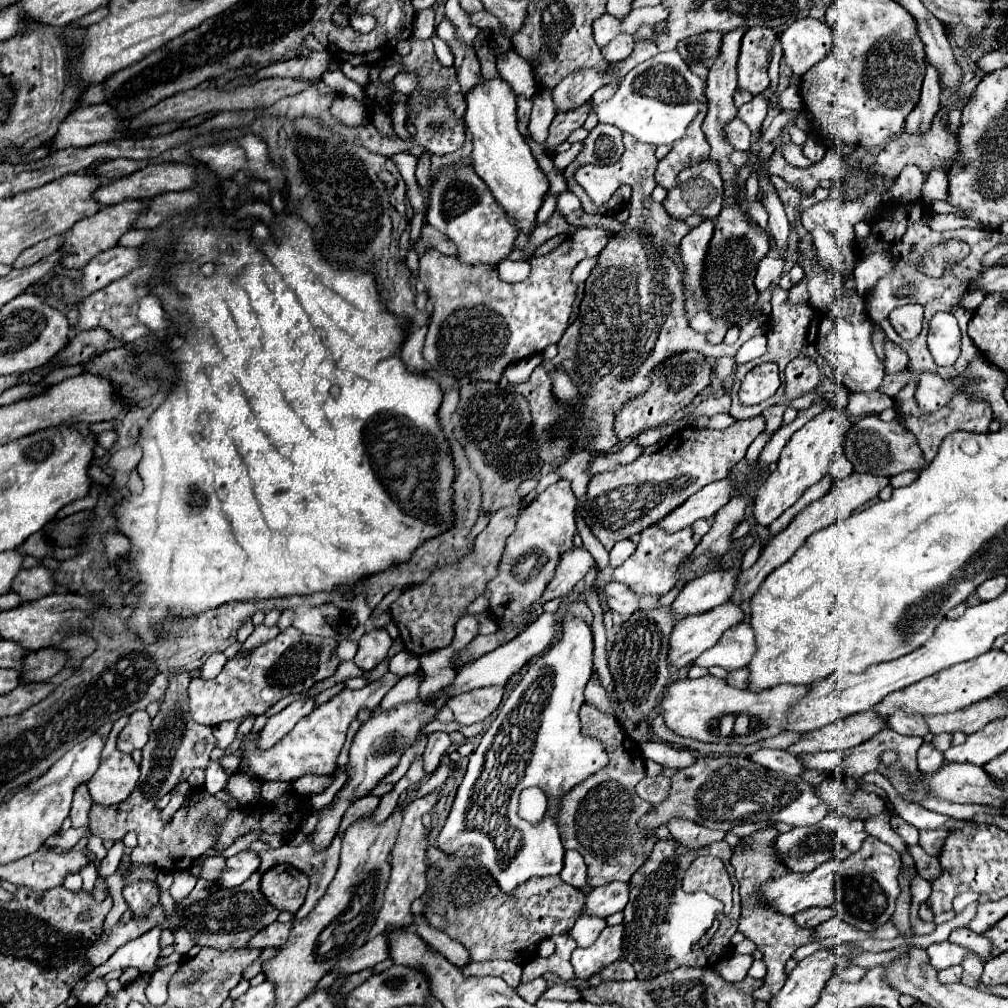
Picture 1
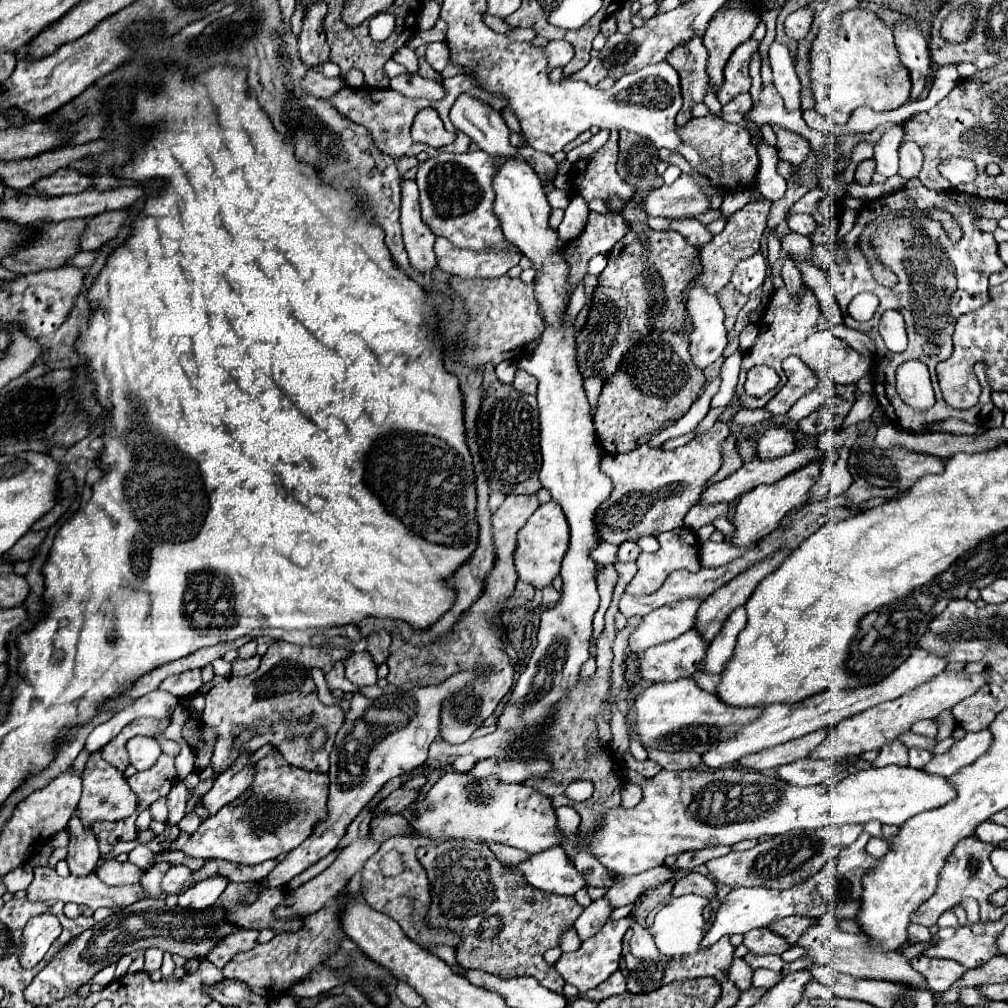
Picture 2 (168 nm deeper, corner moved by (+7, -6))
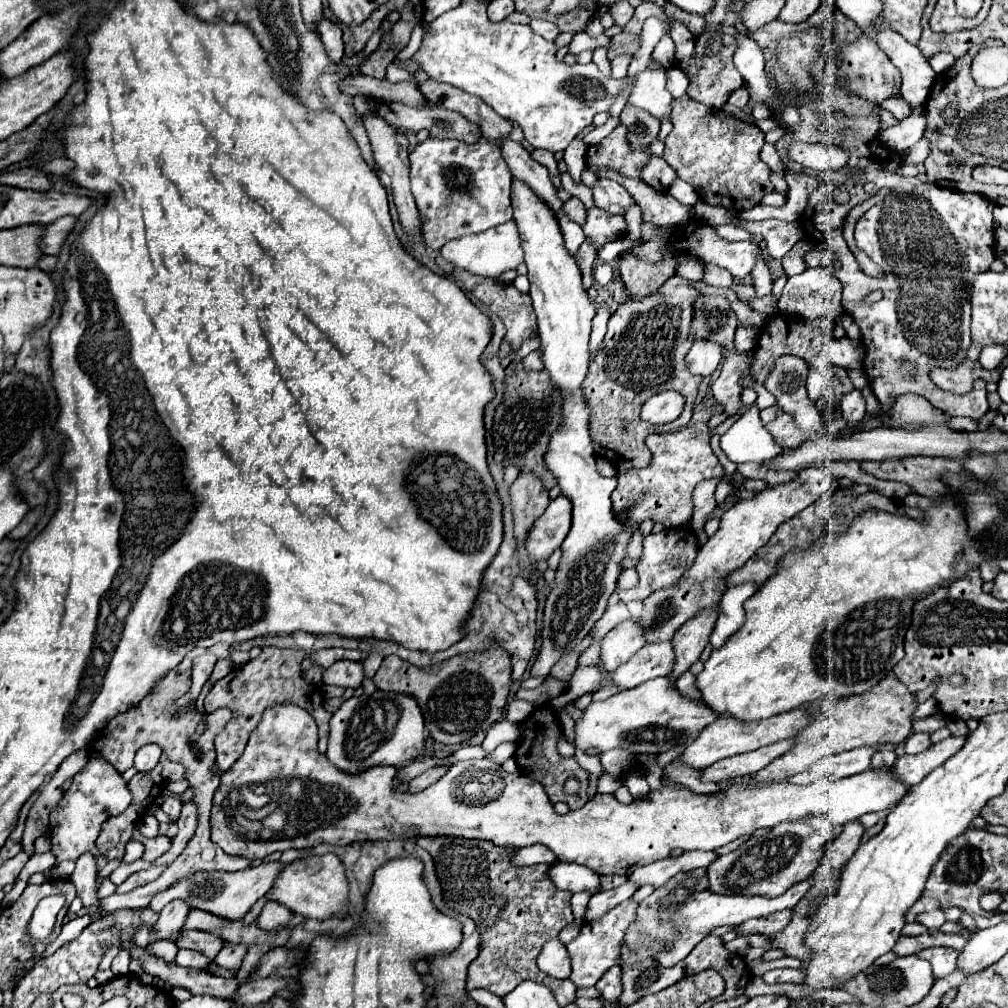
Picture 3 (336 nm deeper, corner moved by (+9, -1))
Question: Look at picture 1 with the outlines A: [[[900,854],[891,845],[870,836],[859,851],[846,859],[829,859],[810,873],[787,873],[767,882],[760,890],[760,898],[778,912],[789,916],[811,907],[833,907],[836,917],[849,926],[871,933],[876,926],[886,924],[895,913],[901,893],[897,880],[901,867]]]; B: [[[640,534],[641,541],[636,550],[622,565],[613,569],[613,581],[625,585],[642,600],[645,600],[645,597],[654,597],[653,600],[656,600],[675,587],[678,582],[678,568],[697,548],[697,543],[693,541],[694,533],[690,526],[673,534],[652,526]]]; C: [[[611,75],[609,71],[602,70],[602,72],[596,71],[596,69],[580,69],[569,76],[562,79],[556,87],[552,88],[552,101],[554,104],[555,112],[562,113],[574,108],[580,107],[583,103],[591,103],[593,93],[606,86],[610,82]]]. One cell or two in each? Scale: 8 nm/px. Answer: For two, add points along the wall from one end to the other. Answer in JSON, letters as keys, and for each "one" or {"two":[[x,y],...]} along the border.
{"A":"one","B":"one","C":"one"}

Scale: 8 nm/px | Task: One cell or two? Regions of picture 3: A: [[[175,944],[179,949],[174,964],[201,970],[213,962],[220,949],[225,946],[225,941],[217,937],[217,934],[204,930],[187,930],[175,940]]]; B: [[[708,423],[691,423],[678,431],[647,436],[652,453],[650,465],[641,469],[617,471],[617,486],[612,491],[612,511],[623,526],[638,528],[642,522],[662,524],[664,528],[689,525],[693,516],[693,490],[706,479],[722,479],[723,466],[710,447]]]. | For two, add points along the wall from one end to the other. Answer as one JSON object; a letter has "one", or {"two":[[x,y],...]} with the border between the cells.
{"A":{"two":[[179,949],[182,947],[195,949],[212,961]]},"B":"one"}

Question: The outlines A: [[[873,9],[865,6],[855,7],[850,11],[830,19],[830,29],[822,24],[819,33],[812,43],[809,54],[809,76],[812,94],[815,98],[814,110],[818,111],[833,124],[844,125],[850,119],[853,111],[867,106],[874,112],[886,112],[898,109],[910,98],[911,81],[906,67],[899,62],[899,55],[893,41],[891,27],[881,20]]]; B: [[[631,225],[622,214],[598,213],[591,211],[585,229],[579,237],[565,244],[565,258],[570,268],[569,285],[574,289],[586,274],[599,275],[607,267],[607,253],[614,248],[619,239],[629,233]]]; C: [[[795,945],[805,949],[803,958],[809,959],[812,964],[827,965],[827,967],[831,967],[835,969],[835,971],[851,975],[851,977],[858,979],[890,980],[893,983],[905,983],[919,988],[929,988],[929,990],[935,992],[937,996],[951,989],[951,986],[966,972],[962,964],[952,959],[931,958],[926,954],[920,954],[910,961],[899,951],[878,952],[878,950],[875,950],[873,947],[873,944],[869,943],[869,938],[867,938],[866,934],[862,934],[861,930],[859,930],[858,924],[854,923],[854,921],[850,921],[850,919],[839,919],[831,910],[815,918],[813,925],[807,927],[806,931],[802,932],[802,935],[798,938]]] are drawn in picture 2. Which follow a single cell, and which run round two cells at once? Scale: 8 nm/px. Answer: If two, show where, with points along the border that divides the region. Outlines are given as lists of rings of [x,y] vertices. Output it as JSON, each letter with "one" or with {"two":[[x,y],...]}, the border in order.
{"A":"one","B":{"two":[[606,254],[604,252],[596,254],[588,262],[587,273]]},"C":{"two":[[911,961],[910,965],[922,976],[927,987]]}}

